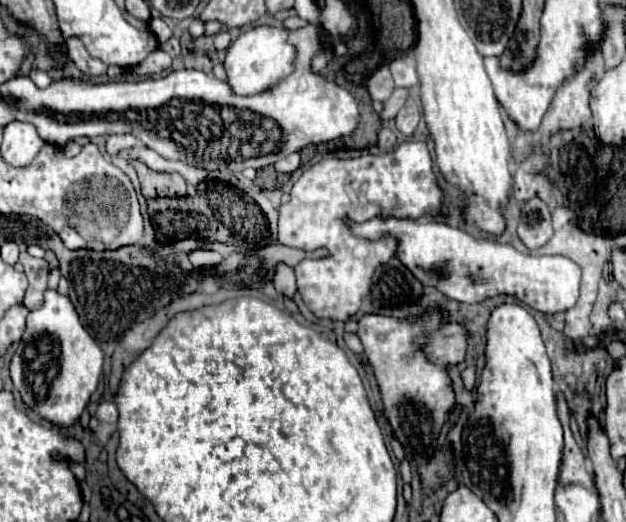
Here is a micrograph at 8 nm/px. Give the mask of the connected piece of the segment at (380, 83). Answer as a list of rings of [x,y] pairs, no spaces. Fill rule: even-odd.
[[[381,66],[377,72],[373,72],[373,76],[367,82],[367,88],[369,88],[369,94],[371,94],[373,100],[385,102],[391,96],[391,92],[395,90],[389,68],[387,66]]]

